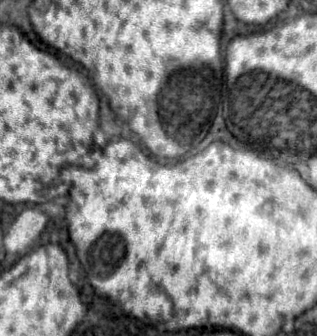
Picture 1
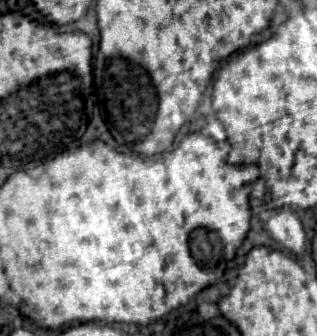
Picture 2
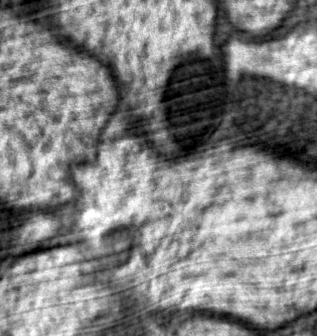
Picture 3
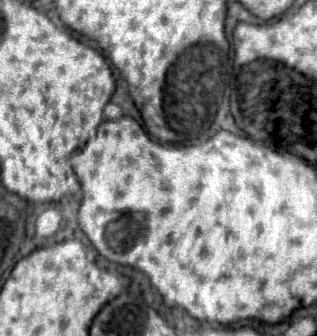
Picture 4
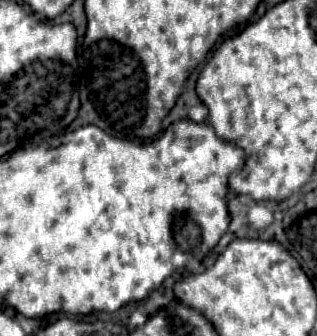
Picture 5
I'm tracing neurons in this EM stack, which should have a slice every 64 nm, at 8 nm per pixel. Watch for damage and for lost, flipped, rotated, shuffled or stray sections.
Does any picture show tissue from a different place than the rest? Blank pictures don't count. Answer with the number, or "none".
none

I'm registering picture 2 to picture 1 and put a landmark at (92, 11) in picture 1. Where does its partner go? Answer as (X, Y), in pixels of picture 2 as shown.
(213, 8)

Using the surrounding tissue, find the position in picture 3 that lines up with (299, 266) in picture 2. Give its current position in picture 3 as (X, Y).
(16, 265)

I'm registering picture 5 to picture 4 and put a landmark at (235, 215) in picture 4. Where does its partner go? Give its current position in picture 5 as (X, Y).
(89, 217)

